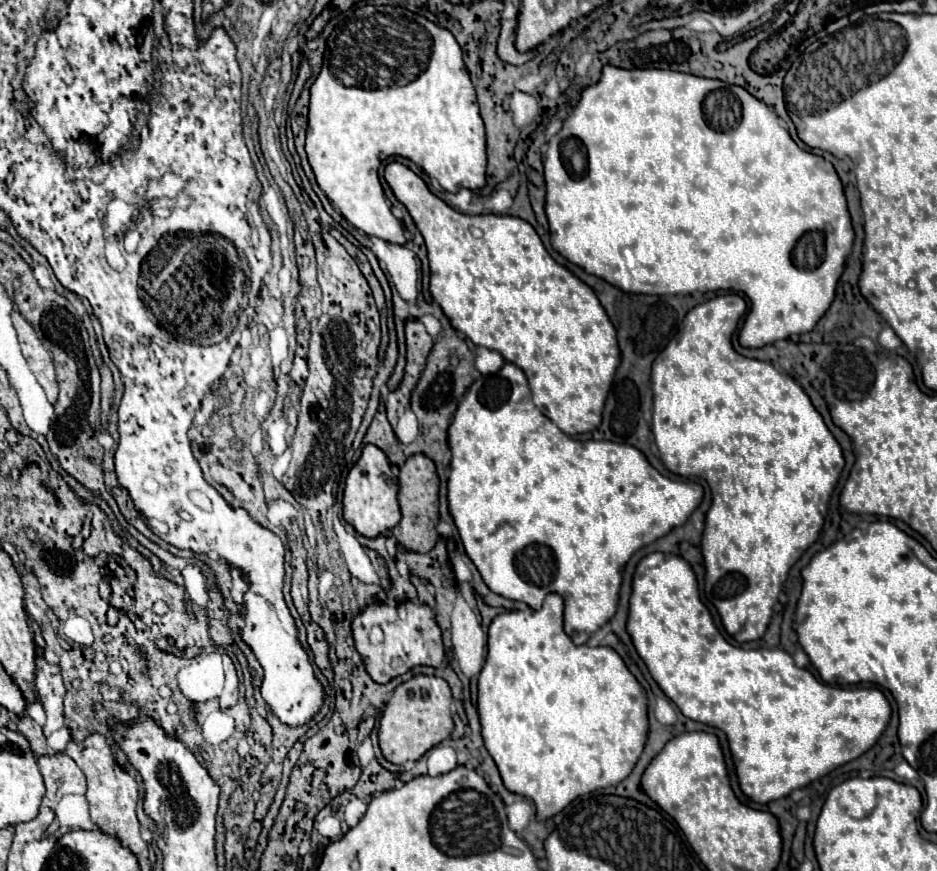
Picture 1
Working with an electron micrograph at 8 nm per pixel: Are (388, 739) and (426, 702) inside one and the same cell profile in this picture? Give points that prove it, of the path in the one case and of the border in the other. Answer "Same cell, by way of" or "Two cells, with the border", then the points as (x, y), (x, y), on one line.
Same cell, by way of (387, 730)

